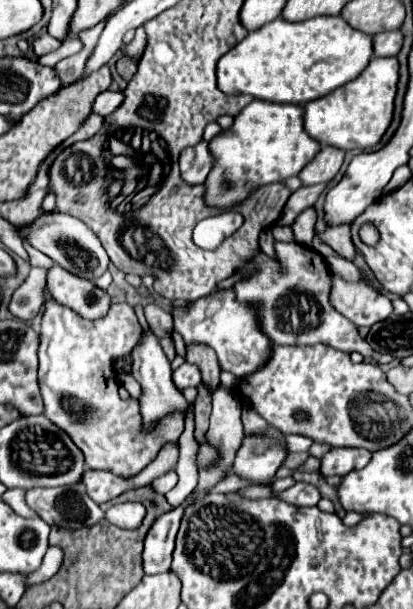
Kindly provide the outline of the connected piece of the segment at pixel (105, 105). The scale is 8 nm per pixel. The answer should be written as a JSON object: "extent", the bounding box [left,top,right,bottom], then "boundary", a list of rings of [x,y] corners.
{"extent":[93,90,123,116],"boundary":[[[105,90],[105,92],[101,92],[101,94],[95,98],[95,102],[93,102],[93,112],[99,114],[99,116],[109,116],[121,102],[123,102],[123,94],[121,94],[121,92]]]}

